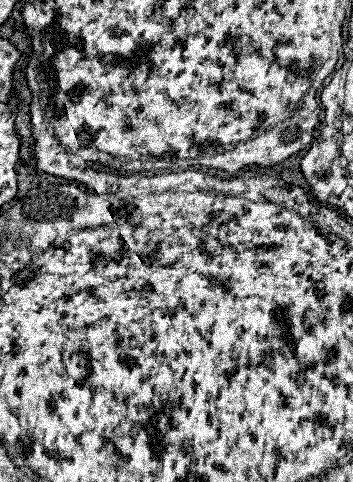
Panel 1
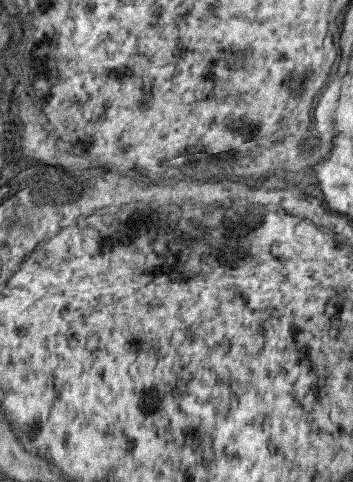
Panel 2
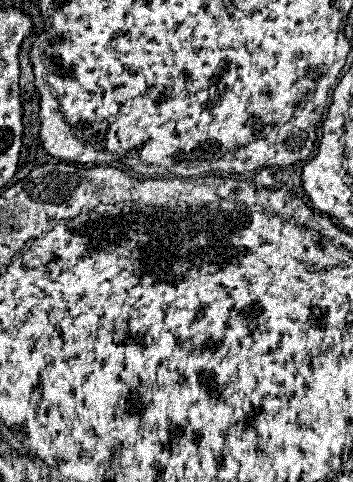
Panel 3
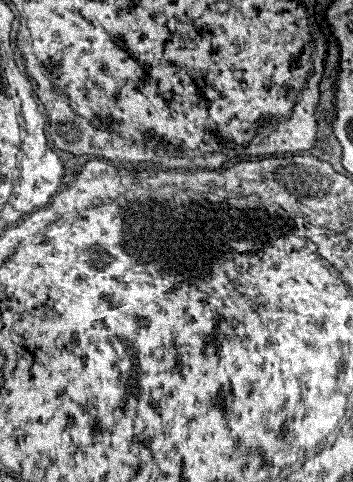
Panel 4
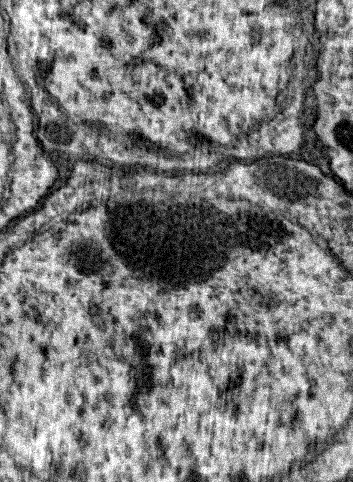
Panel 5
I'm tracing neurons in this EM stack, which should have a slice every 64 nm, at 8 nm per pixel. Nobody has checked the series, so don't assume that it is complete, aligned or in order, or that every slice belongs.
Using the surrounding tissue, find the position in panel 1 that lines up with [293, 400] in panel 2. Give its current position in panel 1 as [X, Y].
[274, 387]

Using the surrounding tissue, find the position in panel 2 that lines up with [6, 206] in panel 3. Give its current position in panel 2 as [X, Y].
[19, 205]

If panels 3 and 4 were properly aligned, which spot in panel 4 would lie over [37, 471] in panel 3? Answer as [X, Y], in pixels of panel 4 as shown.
[304, 475]

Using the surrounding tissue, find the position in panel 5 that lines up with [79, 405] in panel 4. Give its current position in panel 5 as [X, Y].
[90, 401]

